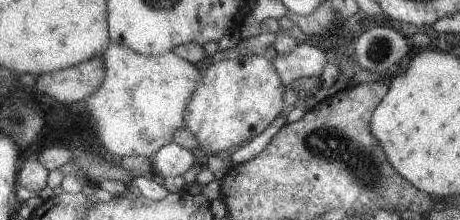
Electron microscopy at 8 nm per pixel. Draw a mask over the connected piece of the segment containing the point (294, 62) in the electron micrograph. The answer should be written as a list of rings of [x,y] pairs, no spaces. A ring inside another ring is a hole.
[[[298,44],[288,56],[280,56],[276,52],[271,64],[276,74],[282,78],[284,87],[301,77],[320,77],[326,64],[325,52],[310,44]]]

